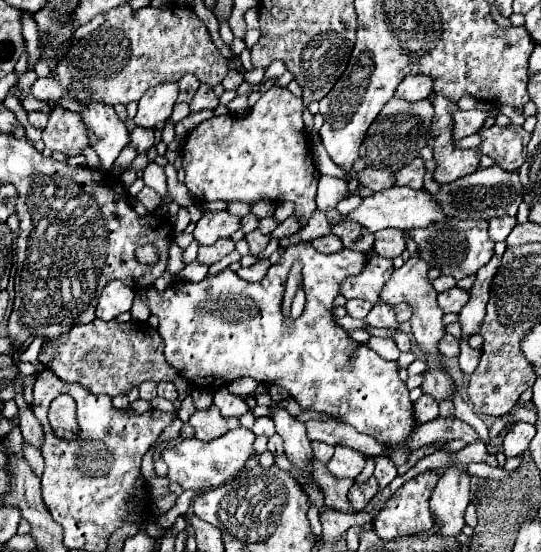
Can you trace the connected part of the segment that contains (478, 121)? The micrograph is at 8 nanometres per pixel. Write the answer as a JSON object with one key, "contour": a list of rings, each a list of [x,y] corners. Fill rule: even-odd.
{"contour":[[[458,110],[454,114],[454,140],[476,134],[482,130],[486,120],[486,112],[482,110]]]}

